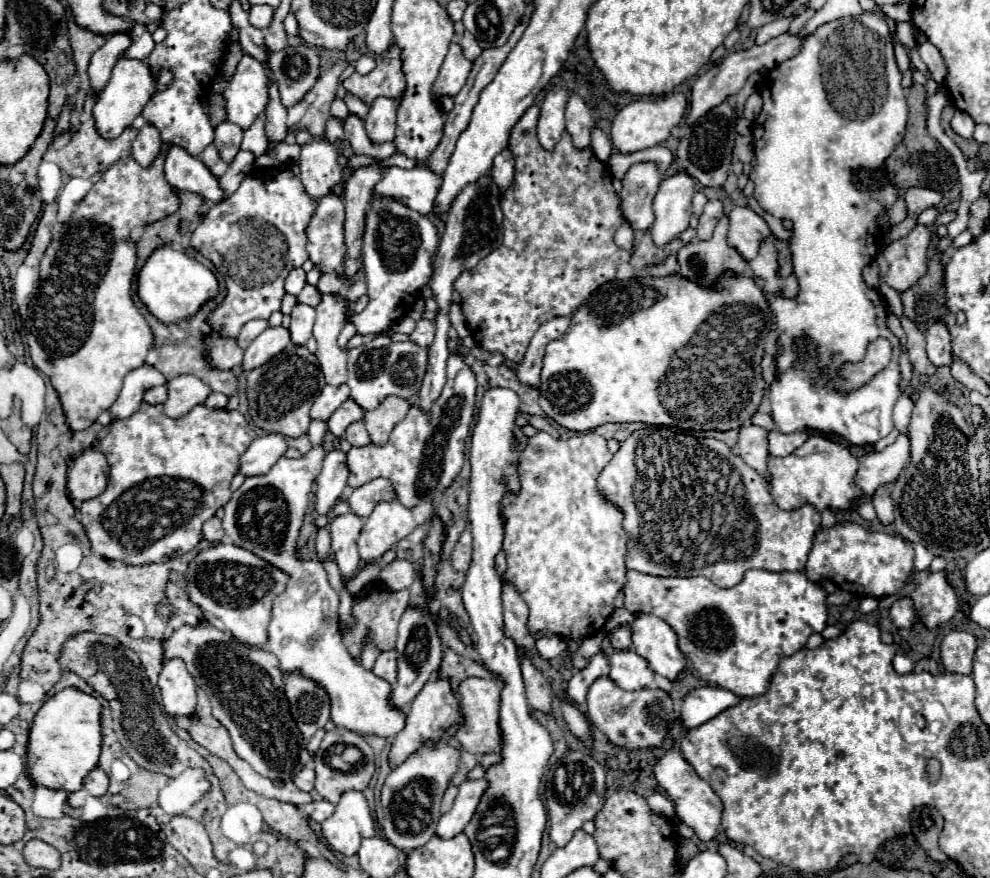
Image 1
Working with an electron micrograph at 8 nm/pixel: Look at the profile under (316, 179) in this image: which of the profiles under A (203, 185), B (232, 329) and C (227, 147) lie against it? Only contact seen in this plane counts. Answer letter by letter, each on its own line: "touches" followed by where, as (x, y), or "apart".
A: apart
B: touches (303, 184)
C: apart

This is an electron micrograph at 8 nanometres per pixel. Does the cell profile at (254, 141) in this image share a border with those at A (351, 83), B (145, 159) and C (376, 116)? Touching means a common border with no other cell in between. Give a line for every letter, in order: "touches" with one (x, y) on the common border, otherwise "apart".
A: apart
B: apart
C: apart

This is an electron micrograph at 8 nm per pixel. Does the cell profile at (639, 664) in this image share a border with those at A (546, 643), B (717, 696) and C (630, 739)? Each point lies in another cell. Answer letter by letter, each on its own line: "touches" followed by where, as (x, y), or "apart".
A: apart
B: apart
C: touches (626, 689)

